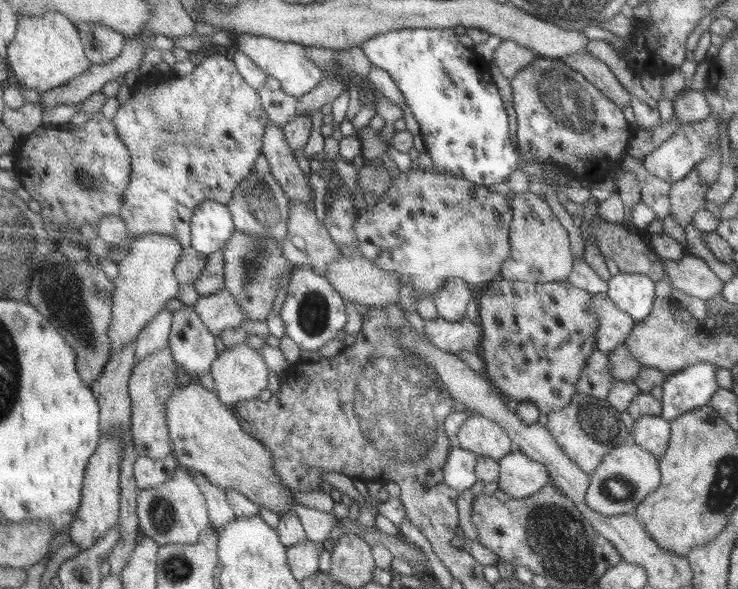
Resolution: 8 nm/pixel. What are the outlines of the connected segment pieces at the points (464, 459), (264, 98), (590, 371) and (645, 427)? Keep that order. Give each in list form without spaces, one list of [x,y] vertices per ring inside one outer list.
[[[458,445],[452,447],[446,467],[443,469],[446,484],[458,493],[472,488],[479,481],[476,475],[478,462],[479,458],[475,453],[459,448]]]
[[[266,85],[260,86],[257,91],[260,95],[262,106],[272,123],[282,127],[295,117],[298,98],[286,94],[282,89],[268,89]]]
[[[597,348],[591,352],[587,366],[583,368],[578,382],[578,392],[604,400],[614,382],[610,357]]]
[[[644,416],[634,423],[633,443],[660,458],[670,447],[671,422],[661,416]]]

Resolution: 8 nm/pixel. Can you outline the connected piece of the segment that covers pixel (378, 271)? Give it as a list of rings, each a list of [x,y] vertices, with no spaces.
[[[357,252],[350,257],[340,255],[340,259],[332,263],[328,267],[327,280],[339,291],[340,296],[344,296],[344,300],[355,302],[363,307],[384,308],[390,304],[398,302],[398,294],[400,294],[400,280],[398,280],[398,272],[382,269],[375,264],[374,261],[368,260],[367,257]]]

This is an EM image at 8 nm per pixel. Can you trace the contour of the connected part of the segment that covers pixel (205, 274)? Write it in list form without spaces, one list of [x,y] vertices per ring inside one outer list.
[[[216,251],[207,256],[206,266],[200,272],[200,276],[193,282],[193,287],[198,296],[208,296],[226,287],[226,264],[224,253]]]

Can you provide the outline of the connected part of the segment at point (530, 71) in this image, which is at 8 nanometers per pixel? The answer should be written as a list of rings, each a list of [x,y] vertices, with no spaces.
[[[538,56],[529,66],[526,66],[526,69],[520,70],[520,72],[511,79],[511,87],[514,96],[511,109],[514,111],[515,118],[517,119],[516,138],[518,147],[520,147],[521,157],[525,162],[541,163],[542,161],[554,161],[554,163],[563,168],[563,172],[566,174],[569,173],[575,180],[579,180],[583,182],[585,186],[589,186],[593,189],[600,186],[602,182],[611,177],[610,172],[616,168],[616,164],[621,164],[622,152],[625,152],[630,146],[630,140],[634,137],[635,128],[624,118],[620,107],[608,99],[599,88],[596,88],[596,85],[592,85],[582,74],[572,69],[570,65],[566,65],[560,59]]]

